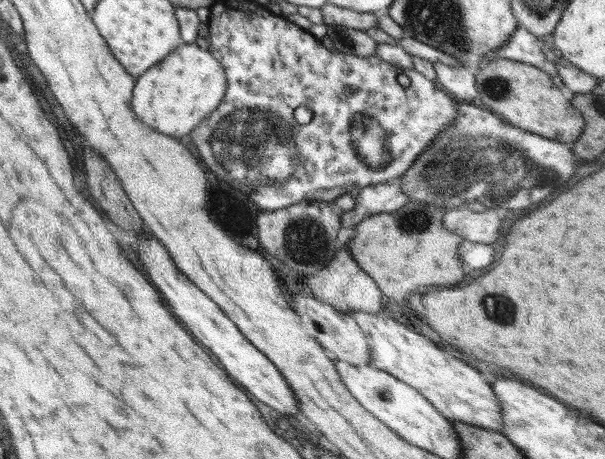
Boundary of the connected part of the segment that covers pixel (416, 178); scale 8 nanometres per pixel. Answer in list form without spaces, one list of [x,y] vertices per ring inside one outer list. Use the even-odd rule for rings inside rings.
[[[458,100],[456,102],[458,117],[435,137],[435,140],[416,157],[406,173],[400,177],[401,190],[408,194],[411,201],[430,203],[446,212],[473,201],[482,202],[488,209],[503,210],[508,201],[514,203],[514,197],[518,195],[520,195],[518,201],[526,201],[528,205],[538,203],[572,177],[574,163],[579,159],[572,151],[572,143],[562,143],[514,127],[500,116],[483,109],[476,102]]]

